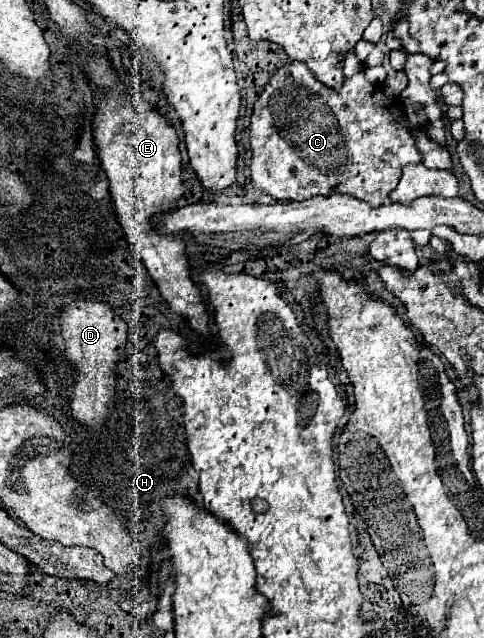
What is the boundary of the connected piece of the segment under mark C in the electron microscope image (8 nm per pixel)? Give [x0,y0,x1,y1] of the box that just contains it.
[250,48,424,206]

